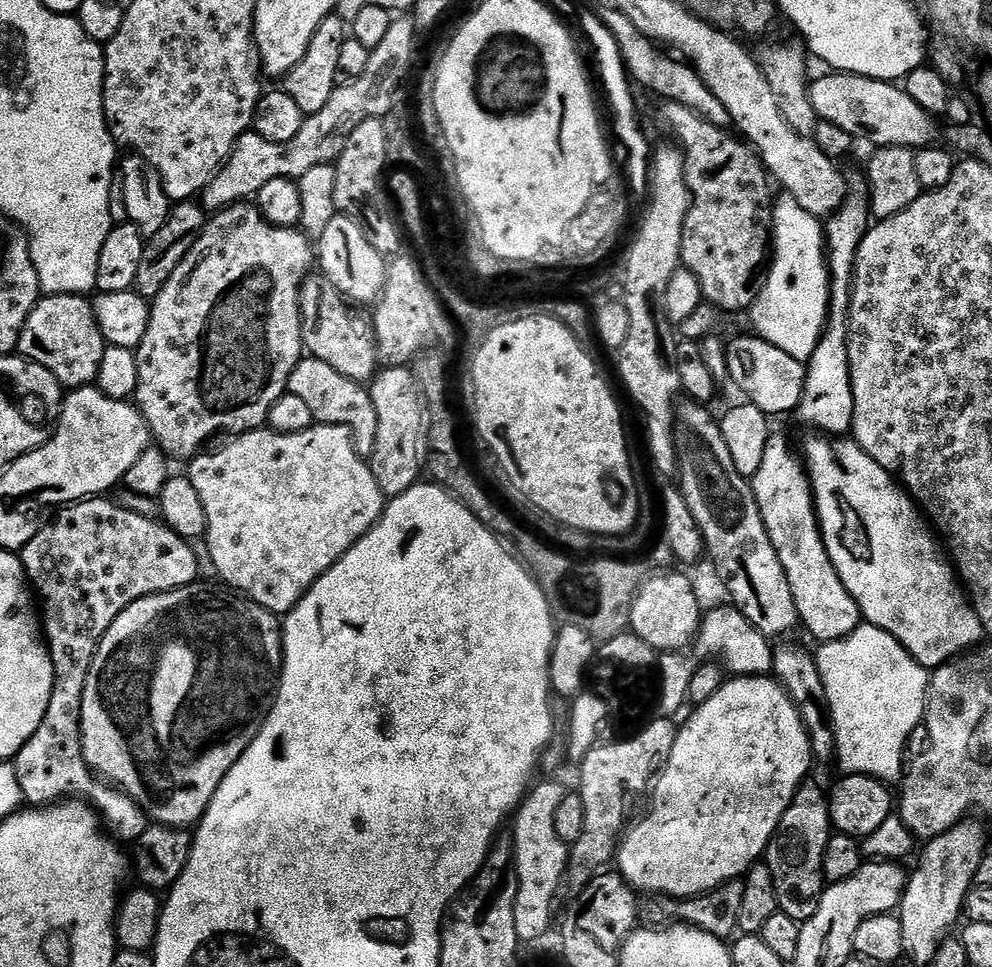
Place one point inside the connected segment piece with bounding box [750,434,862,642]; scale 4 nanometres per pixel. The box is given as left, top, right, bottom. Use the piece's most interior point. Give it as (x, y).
(782, 489)

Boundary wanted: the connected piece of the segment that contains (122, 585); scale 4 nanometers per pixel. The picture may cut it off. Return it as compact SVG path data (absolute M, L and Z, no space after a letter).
M85 498L75 504L69 504L61 507L60 512L56 516L53 524L41 527L34 534L34 538L30 538L30 542L24 545L22 549L22 559L24 562L24 573L27 574L29 581L34 585L35 595L38 597L39 603L42 605L42 631L48 646L48 652L52 656L52 665L54 666L54 674L56 681L54 682L54 690L50 694L50 706L46 710L46 718L42 718L38 730L34 730L34 734L26 742L26 746L22 746L22 750L18 750L18 754L14 758L14 767L18 774L18 786L22 786L22 794L25 801L32 806L47 806L57 802L63 802L69 798L79 798L92 805L97 813L102 817L103 823L106 825L107 831L113 837L119 838L121 841L129 840L135 842L140 839L142 833L150 826L150 817L139 804L120 791L115 786L109 786L103 779L97 778L92 769L84 761L84 747L82 746L82 694L86 690L86 678L90 674L90 666L94 662L94 654L98 650L98 646L102 642L102 638L106 634L106 630L110 630L110 626L114 622L114 618L118 618L118 614L122 610L126 610L126 606L130 606L134 602L138 602L138 598L149 596L150 594L158 594L159 592L169 592L175 588L185 588L188 584L197 583L200 572L200 560L196 557L196 552L189 541L183 540L174 529L169 528L167 524L152 516L143 516L134 510L124 507L123 503L116 504L112 498Z

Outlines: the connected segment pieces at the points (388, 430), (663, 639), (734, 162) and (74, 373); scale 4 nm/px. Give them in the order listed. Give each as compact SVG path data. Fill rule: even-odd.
M408 366L377 371L370 381L370 391L374 402L374 414L378 416L378 434L370 457L370 467L385 497L401 496L421 479L426 413L420 391L416 389L416 378Z
M683 571L672 572L669 576L649 575L640 585L632 603L632 613L628 619L630 630L642 642L646 642L657 653L678 652L693 643L700 630L702 611L694 596L693 587Z
M664 102L659 106L661 122L672 131L677 145L684 144L680 146L684 153L684 180L688 183L690 203L686 222L682 226L681 265L698 278L698 286L702 286L702 294L711 307L721 313L747 313L756 300L758 281L770 256L770 216L766 211L769 207L768 169L756 155L756 149L729 129L714 126L681 104Z
M62 294L61 296L41 295L32 308L32 313L26 318L24 329L20 332L20 342L18 345L19 355L26 360L32 360L38 366L46 366L50 374L65 389L83 388L91 385L98 374L98 366L102 366L102 354L105 350L104 335L102 330L98 330L98 322L94 318L92 300L84 296L71 296Z

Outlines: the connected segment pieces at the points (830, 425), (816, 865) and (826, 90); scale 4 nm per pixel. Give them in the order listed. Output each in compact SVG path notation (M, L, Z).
M863 191L852 192L843 197L840 209L833 212L826 220L826 261L828 264L828 274L830 277L830 303L828 305L828 323L824 325L824 333L820 336L816 349L812 357L806 361L806 371L804 373L804 391L800 394L800 403L798 405L798 413L808 424L813 424L813 429L819 430L824 434L844 434L851 429L852 415L854 414L854 394L852 393L852 383L850 382L850 366L848 365L848 307L852 301L852 266L856 263L856 255L858 254L858 246L862 242L862 238L868 233L870 227L870 209L868 206L867 195Z
M805 782L794 794L792 805L782 814L776 833L768 844L766 863L774 878L776 903L779 911L801 922L808 920L818 910L820 896L826 881L822 870L822 854L826 854L826 842L834 834L832 819L828 813L829 793L816 784Z
M833 71L828 75L832 76L820 76L817 80L815 77L808 89L808 100L814 106L816 115L820 120L842 126L842 130L846 130L846 134L850 134L857 141L865 140L866 143L872 144L871 146L876 148L902 146L903 148L919 150L929 147L935 141L932 139L935 136L937 138L937 121L929 116L926 110L922 110L922 106L918 106L918 102L914 102L914 98L910 98L910 94L906 94L899 83L875 80L869 76L855 76L853 72Z

